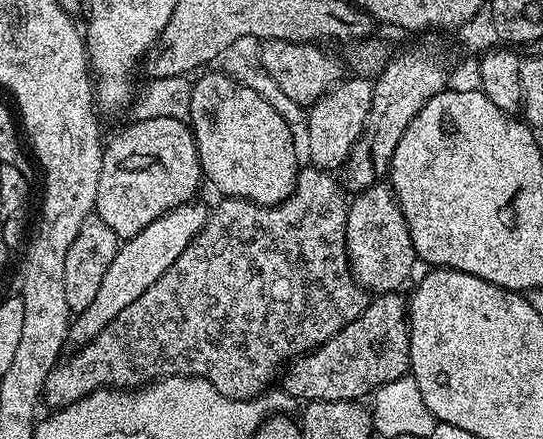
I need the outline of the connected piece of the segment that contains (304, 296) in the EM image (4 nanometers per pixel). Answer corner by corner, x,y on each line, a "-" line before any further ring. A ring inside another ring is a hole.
316,167
302,168
297,175
297,185
293,188
293,194
283,199
278,205
257,205
253,201
246,201
239,197
221,199
217,206
212,206
209,218
205,220
205,226
197,232
187,251
131,303
131,307
123,307
90,345
82,345
76,350
74,357
66,356
58,364
57,368
47,375
44,404
49,404
50,410
56,411
91,395
100,389
115,389
118,391
136,391
144,386
151,385
163,377
201,377
219,395
230,397
236,401
250,401
253,397
260,397
270,388
269,385
282,376
283,370
290,361
296,361
305,353
311,353
318,349
327,339
335,336
347,323
359,319
359,315
365,310
367,304
366,290
358,283
356,276
351,272
351,261
345,248
345,228
347,227
347,215
349,214
349,201
347,197
337,190
337,183
333,179
334,174

